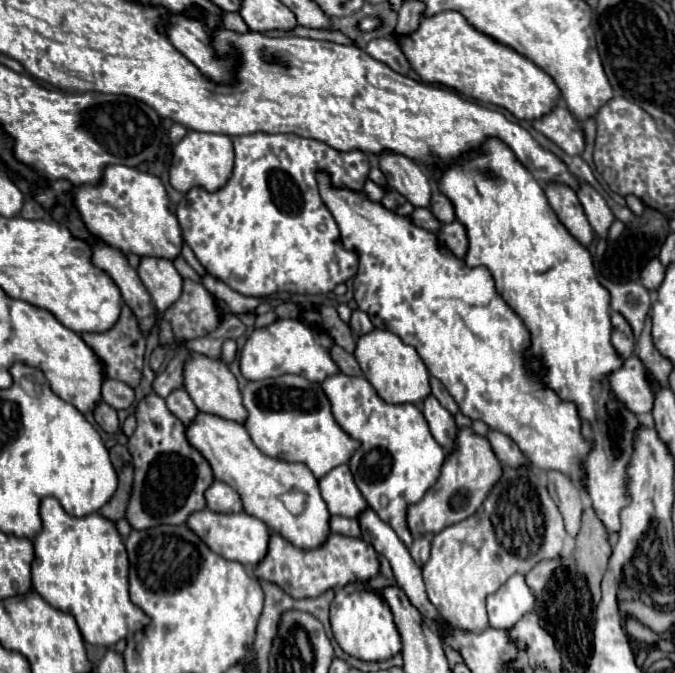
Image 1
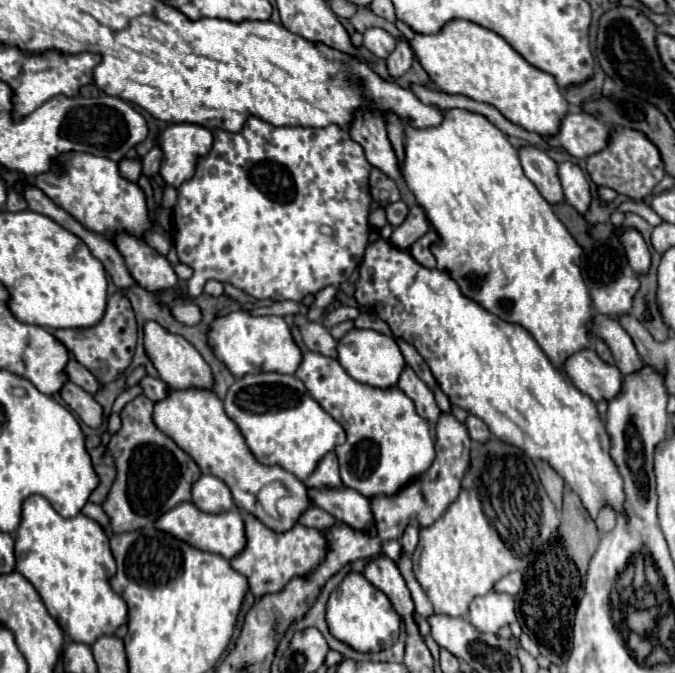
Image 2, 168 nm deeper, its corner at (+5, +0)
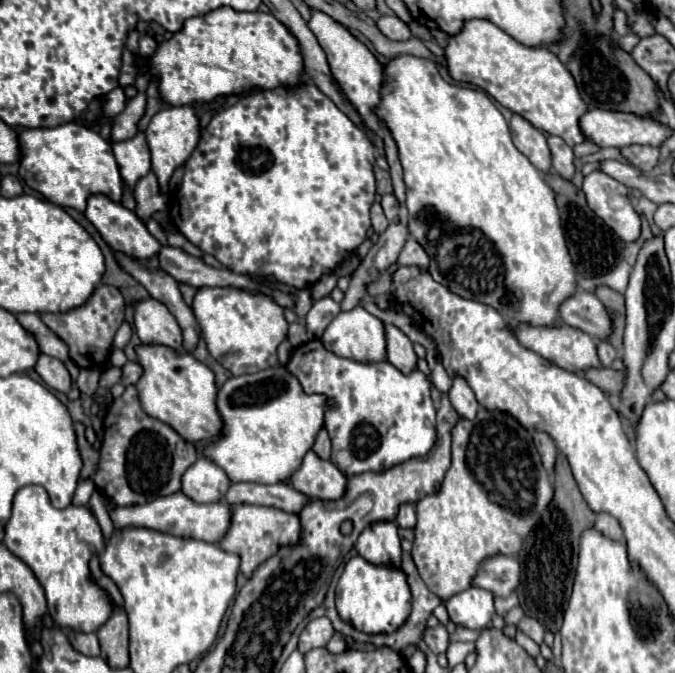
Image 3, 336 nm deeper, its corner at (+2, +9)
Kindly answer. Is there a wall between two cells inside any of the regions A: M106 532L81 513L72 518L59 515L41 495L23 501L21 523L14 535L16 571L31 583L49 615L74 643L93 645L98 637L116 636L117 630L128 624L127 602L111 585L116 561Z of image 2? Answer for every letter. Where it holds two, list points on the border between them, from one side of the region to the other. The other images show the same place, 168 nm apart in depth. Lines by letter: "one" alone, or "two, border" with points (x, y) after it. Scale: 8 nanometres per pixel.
A: one

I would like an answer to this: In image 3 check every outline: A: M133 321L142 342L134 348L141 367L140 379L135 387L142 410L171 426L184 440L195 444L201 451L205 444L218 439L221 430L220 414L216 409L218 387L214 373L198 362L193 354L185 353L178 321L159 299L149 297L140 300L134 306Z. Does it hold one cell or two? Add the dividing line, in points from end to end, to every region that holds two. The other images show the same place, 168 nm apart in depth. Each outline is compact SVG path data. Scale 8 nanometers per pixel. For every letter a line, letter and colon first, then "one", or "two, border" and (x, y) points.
A: two, border (142, 343), (158, 342), (184, 353)

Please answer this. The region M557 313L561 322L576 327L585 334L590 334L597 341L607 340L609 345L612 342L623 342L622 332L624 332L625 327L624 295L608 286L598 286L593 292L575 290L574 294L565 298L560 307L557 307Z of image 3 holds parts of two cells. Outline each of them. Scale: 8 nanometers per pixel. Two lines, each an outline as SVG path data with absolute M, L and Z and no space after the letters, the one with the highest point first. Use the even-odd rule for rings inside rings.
M605 285L596 287L593 293L604 304L611 320L612 333L607 338L609 345L612 342L623 342L622 332L624 332L625 327L624 295Z
M575 290L557 307L557 313L561 322L590 334L597 341L607 340L612 333L608 311L593 292Z

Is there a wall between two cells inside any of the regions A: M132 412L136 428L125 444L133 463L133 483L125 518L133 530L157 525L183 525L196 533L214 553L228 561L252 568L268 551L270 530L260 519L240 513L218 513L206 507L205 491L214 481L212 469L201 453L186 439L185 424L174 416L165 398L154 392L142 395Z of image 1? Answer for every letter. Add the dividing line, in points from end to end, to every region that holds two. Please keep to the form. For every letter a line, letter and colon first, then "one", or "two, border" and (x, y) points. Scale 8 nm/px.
A: two, border (207, 508), (193, 512), (185, 523)

